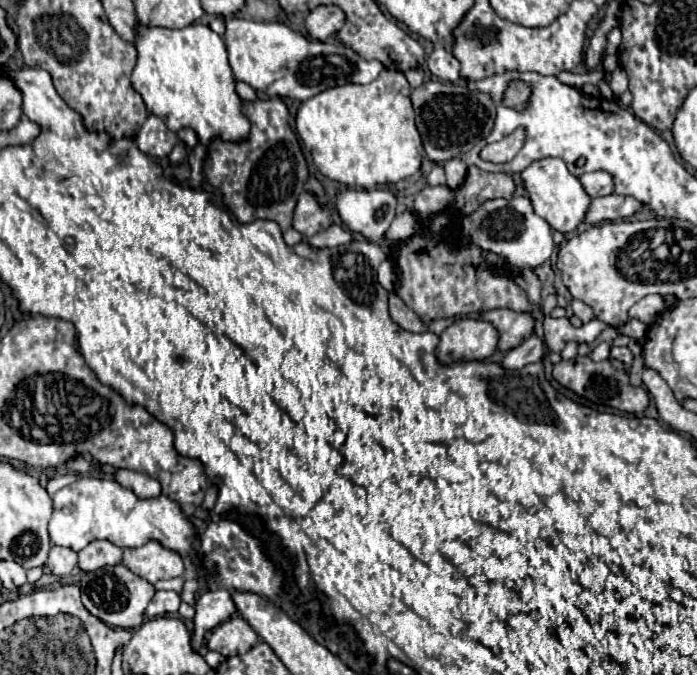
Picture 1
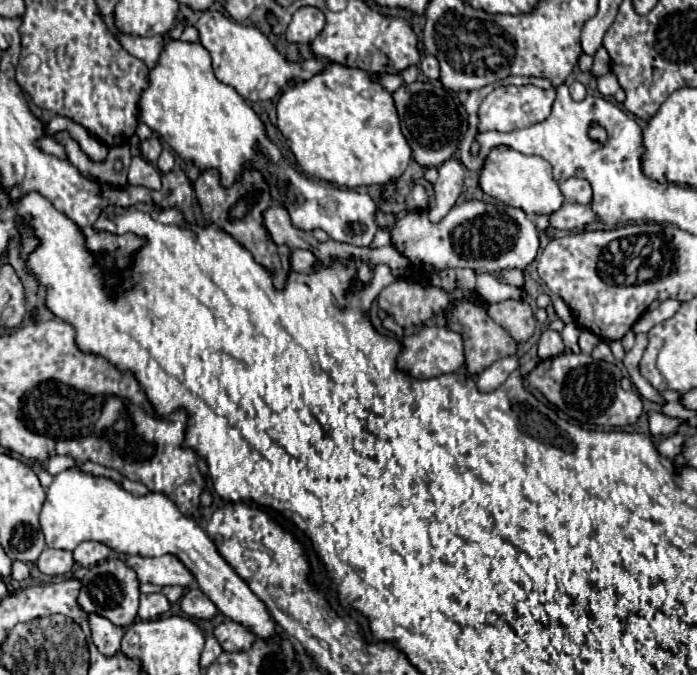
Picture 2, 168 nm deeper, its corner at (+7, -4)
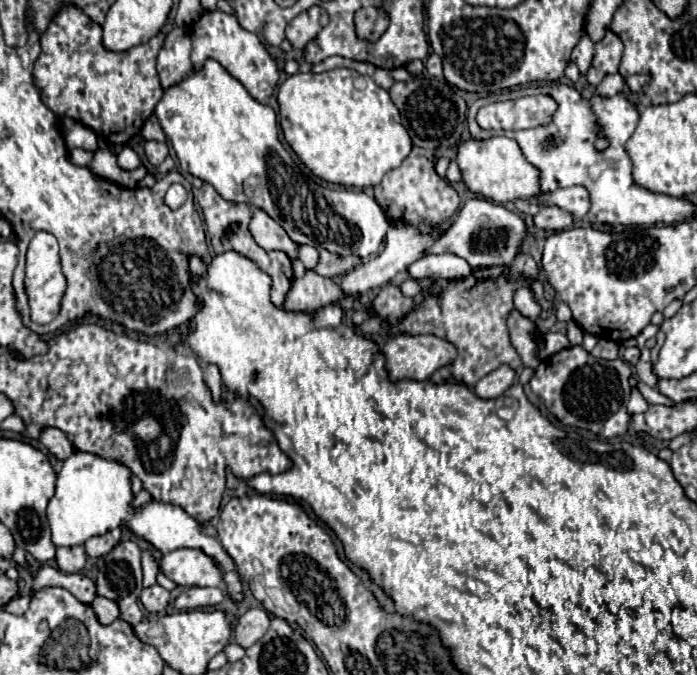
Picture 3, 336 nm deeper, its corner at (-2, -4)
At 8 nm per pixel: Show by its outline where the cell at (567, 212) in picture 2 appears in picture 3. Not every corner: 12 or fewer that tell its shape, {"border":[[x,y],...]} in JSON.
{"border":[[543,204],[533,218],[543,230],[561,232],[573,226],[573,216]]}

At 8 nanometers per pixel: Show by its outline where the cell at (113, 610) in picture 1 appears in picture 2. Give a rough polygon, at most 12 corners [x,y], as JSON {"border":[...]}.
{"border":[[122,558],[88,568],[78,602],[126,628],[138,578]]}

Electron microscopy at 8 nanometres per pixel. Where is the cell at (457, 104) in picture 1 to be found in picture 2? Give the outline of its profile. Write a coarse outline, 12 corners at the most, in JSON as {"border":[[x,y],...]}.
{"border":[[438,82],[392,98],[420,166],[438,168],[460,142],[460,104]]}

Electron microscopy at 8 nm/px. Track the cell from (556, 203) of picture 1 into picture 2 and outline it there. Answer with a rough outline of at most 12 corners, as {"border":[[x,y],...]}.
{"border":[[492,148],[478,172],[484,194],[528,216],[564,204],[540,156]]}

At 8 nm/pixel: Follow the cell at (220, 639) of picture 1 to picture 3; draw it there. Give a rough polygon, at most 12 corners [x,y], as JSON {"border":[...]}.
{"border":[[263,608],[247,610],[235,630],[241,648],[253,646],[269,628]]}

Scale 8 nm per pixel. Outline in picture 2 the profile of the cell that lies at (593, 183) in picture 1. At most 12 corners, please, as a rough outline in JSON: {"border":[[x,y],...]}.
{"border":[[582,178],[560,182],[570,204],[590,204],[592,188]]}

